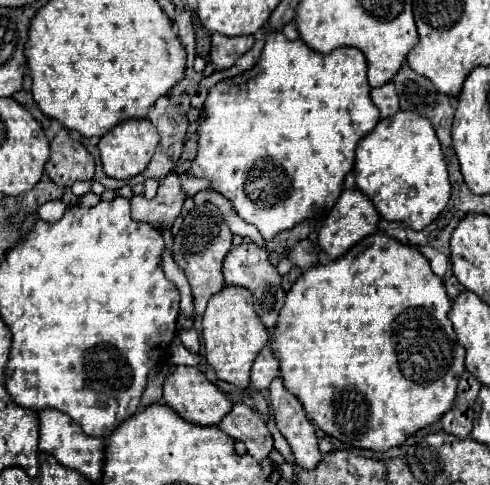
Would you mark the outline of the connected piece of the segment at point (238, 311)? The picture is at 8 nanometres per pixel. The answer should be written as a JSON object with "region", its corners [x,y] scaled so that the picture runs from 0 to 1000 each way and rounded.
{"region":[[[459,590],[455,602],[427,619],[414,647],[414,697],[418,738],[427,755],[435,755],[443,779],[484,800],[504,800],[512,788],[512,755],[533,718],[549,705],[549,685],[529,668],[529,652],[520,652],[520,639],[512,635],[512,606],[500,602],[500,594]]]}

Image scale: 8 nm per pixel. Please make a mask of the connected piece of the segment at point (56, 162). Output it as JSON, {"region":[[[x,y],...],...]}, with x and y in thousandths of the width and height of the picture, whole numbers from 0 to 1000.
{"region":[[[129,268],[104,289],[104,326],[92,355],[112,379],[141,388],[157,371],[190,371],[194,330],[165,293],[153,293]]]}

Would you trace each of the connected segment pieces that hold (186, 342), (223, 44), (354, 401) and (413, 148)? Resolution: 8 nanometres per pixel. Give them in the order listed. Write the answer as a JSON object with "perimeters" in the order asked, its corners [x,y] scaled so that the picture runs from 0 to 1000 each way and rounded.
{"perimeters":[[[[373,680],[373,685],[365,689],[365,697],[369,697],[373,713],[378,713],[386,726],[394,726],[394,730],[406,730],[406,722],[410,722],[410,709],[406,709],[406,689],[402,689],[398,680]]],[[[435,70],[431,82],[431,132],[439,144],[463,144],[471,140],[488,115],[496,115],[504,103],[516,99],[520,78],[516,74],[455,74],[455,70]]],[[[757,482],[720,507],[692,536],[663,548],[643,548],[614,565],[614,573],[598,586],[598,594],[586,606],[578,643],[569,647],[569,676],[561,676],[561,685],[553,689],[549,709],[553,718],[561,718],[561,730],[569,734],[578,788],[586,792],[586,800],[594,800],[594,808],[602,808],[610,829],[618,829],[618,841],[635,870],[643,870],[663,895],[712,920],[761,928],[761,932],[786,932],[794,924],[818,920],[847,891],[888,874],[904,854],[912,854],[912,845],[929,837],[933,788],[949,767],[949,722],[933,705],[933,689],[920,672],[920,660],[912,656],[916,639],[920,639],[920,614],[908,602],[908,586],[896,569],[884,565],[876,536],[855,520],[851,507],[818,503],[790,482]]],[[[810,231],[778,247],[765,268],[729,301],[724,322],[729,388],[753,404],[778,449],[794,458],[822,458],[839,474],[876,466],[920,408],[920,379],[900,297],[880,252],[851,231]]]]}

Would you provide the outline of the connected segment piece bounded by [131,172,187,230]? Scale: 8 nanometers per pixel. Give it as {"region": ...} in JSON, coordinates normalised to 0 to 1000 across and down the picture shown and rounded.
{"region":[[[349,355],[341,367],[324,379],[320,404],[312,412],[300,412],[292,404],[271,404],[267,408],[267,445],[280,458],[300,458],[300,462],[324,462],[324,474],[349,470],[357,449],[365,445],[373,416],[378,416],[378,396],[365,375],[365,359]]]}

